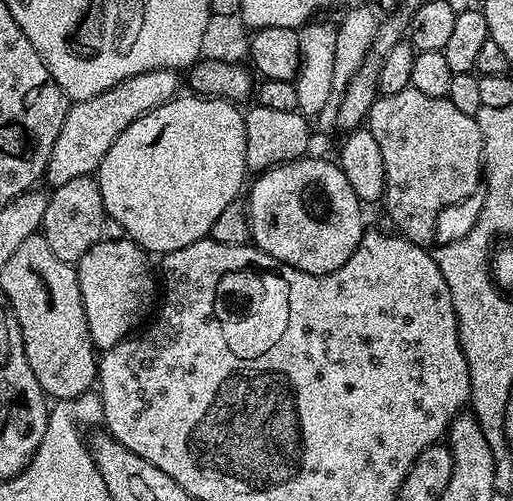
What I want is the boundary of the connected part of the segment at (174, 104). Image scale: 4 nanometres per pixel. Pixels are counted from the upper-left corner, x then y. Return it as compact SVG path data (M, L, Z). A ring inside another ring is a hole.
M179 95L136 119L136 123L128 126L120 139L108 147L108 155L104 155L96 174L107 218L113 224L115 221L129 240L150 255L180 251L203 240L224 207L239 200L241 193L238 192L241 189L243 192L248 181L243 110L235 102L220 97L189 96Z

